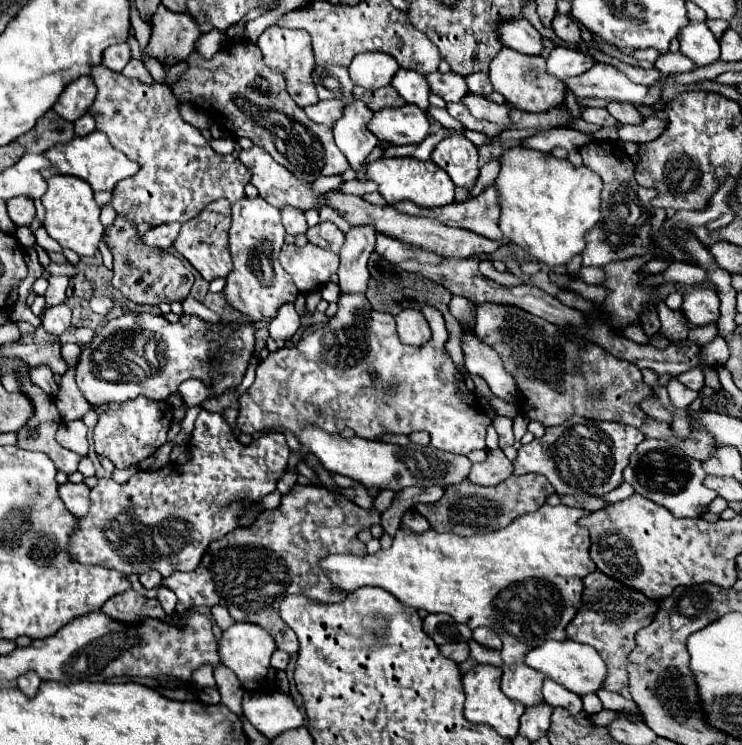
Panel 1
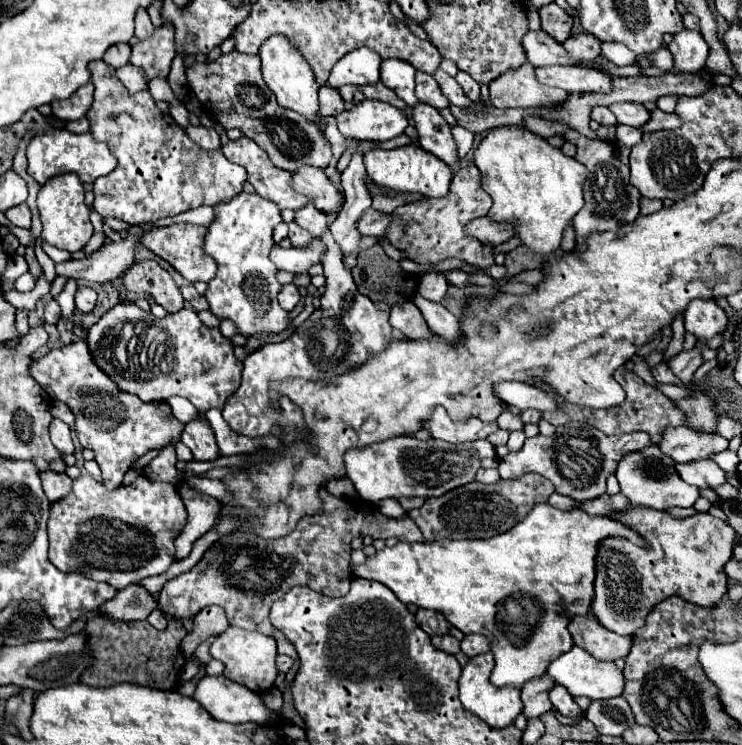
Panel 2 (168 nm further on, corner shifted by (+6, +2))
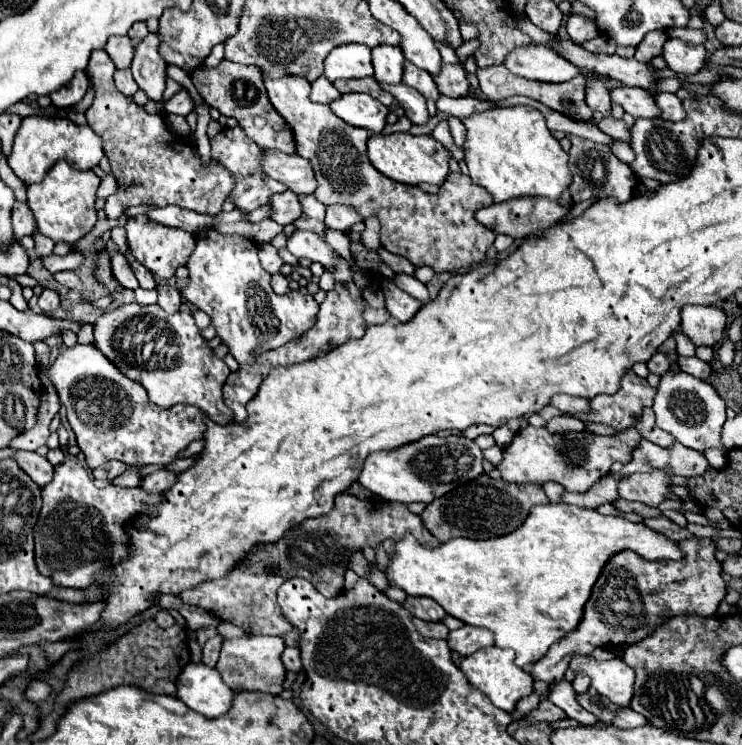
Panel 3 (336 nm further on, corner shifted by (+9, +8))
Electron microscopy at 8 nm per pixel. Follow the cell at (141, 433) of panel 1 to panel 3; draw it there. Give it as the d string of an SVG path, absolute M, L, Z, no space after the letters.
M76 344L74 348L66 348L54 366L46 368L46 374L68 410L68 422L90 468L98 468L110 460L120 460L128 468L146 464L164 466L174 462L180 450L200 440L206 432L206 414L200 408L192 404L160 408L150 402L140 382L124 376L96 346Z

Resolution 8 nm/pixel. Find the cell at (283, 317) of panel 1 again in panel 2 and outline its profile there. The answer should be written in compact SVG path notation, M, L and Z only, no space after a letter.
M285 284L283 290L279 292L279 304L287 312L291 312L299 304L299 300L301 300L301 296L299 296L299 290L295 284Z

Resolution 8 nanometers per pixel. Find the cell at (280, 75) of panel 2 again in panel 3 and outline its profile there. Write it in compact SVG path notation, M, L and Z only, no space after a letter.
M284 76L280 80L266 78L264 86L274 110L292 128L296 154L310 160L314 168L318 180L314 196L322 204L344 204L356 208L362 220L376 216L382 226L382 246L388 252L410 260L416 268L430 266L436 274L456 272L460 268L480 264L486 258L486 248L492 246L496 232L474 220L476 210L494 202L484 188L460 172L450 172L436 194L426 194L418 186L388 180L386 176L380 176L368 160L368 132L364 128L344 124L330 106L310 102L308 80L298 76Z

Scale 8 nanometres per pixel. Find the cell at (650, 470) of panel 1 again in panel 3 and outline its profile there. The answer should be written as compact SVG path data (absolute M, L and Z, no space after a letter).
M654 470L650 474L632 474L618 482L618 494L626 500L638 500L646 506L658 506L670 492L668 472Z

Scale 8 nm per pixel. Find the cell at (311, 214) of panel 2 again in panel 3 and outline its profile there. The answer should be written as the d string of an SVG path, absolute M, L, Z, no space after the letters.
M286 190L278 196L272 196L272 202L268 202L270 208L272 208L272 214L270 218L276 220L278 224L286 226L286 224L292 224L296 220L296 216L302 214L302 208L300 208L300 202L298 202L298 196L292 192L292 190Z

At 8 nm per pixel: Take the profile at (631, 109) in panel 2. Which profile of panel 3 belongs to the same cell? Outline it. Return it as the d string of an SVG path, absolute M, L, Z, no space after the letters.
M620 86L614 88L610 92L612 100L618 102L628 114L632 114L634 118L658 118L660 116L660 108L654 100L652 94L648 94L642 88L628 88L628 86Z

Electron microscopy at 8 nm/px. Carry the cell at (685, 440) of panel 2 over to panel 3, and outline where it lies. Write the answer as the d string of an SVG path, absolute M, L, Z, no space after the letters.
M644 408L642 418L640 418L640 424L634 424L634 428L640 432L640 436L642 436L644 440L650 440L650 442L654 442L654 444L658 444L658 446L668 448L668 446L672 446L672 442L674 442L674 438L668 436L668 432L660 430L660 428L656 426L656 422L654 422L654 410L652 410L652 408Z

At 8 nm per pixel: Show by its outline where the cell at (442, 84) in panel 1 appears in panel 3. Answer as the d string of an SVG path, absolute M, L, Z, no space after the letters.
M408 60L404 62L404 84L412 86L414 90L418 90L424 98L426 98L426 108L430 112L430 116L436 114L436 100L440 98L440 92L432 80L432 76L428 72L424 72L422 68L416 68L414 64L410 64Z

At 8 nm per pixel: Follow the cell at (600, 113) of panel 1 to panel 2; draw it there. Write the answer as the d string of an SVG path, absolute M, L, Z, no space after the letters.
M595 106L593 112L591 112L591 120L597 120L603 126L615 126L617 124L613 112L609 108L605 108L605 106Z

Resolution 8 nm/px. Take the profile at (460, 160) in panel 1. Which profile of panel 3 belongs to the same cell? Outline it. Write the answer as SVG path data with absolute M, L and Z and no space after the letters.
M380 84L386 92L392 92L392 96L398 100L398 104L404 108L406 116L414 124L424 124L428 120L428 110L426 110L426 100L416 92L414 88L408 88L406 84Z

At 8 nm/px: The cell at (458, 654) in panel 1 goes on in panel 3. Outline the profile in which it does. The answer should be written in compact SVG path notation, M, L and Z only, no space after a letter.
M414 620L420 636L424 638L446 638L448 636L448 628L442 622L424 622L424 620Z

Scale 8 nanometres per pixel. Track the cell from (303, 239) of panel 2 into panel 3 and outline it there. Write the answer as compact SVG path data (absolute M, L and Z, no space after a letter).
M296 230L288 240L288 250L298 258L306 256L312 262L320 262L330 272L332 268L336 268L336 256L332 256L332 248L324 242L324 238L316 236L314 232Z

